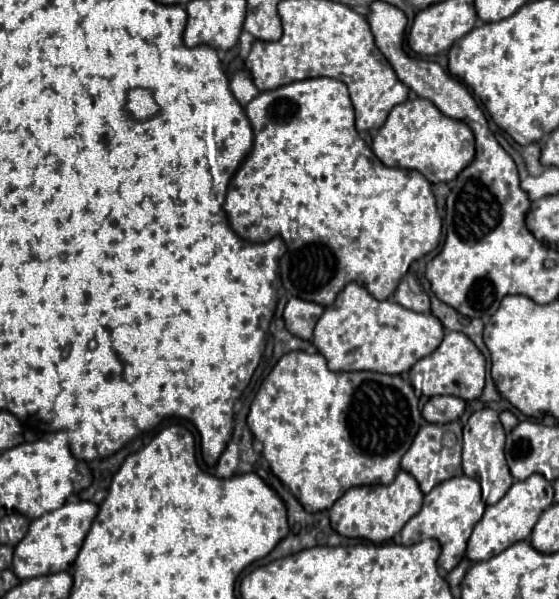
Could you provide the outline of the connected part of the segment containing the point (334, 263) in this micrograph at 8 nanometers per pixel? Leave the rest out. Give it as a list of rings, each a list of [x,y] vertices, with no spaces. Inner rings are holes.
[[[319,76],[319,78],[307,78],[307,80],[291,82],[287,86],[281,86],[281,88],[269,90],[269,92],[261,92],[259,96],[255,96],[245,106],[245,112],[247,112],[247,118],[251,120],[251,126],[253,126],[253,148],[251,148],[247,160],[237,170],[237,174],[233,176],[231,186],[227,190],[227,200],[225,200],[223,208],[225,208],[227,216],[229,216],[231,228],[241,238],[247,238],[251,242],[267,242],[273,236],[281,236],[285,240],[289,252],[295,256],[293,280],[285,280],[285,290],[291,292],[297,298],[303,298],[303,300],[309,300],[309,302],[315,302],[315,304],[321,304],[321,306],[329,306],[329,304],[333,304],[337,294],[349,282],[359,282],[377,300],[391,298],[395,288],[397,288],[397,284],[399,284],[399,280],[409,270],[411,262],[417,260],[417,258],[423,258],[425,254],[435,250],[439,246],[439,240],[441,240],[441,218],[437,214],[435,196],[433,196],[433,190],[431,190],[431,184],[427,182],[427,178],[417,170],[403,170],[403,168],[385,166],[373,154],[373,150],[357,136],[353,104],[351,104],[347,86],[341,80]]]

